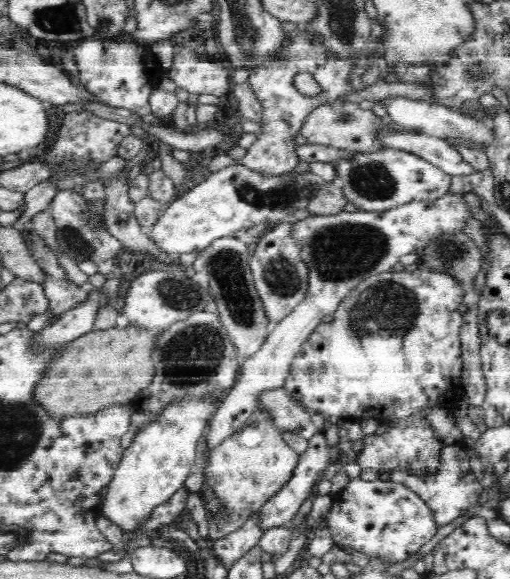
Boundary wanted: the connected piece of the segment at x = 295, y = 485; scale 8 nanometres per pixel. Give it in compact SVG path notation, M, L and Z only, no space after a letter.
M319 433L314 435L307 441L307 447L299 453L297 457L297 465L291 473L291 477L287 479L287 483L279 488L277 493L273 493L271 497L260 507L262 528L265 530L271 525L285 523L292 519L297 510L307 499L311 499L316 493L313 493L313 487L319 481L330 475L336 467L340 465L339 457L341 457L341 449L337 445L327 445L325 434Z

